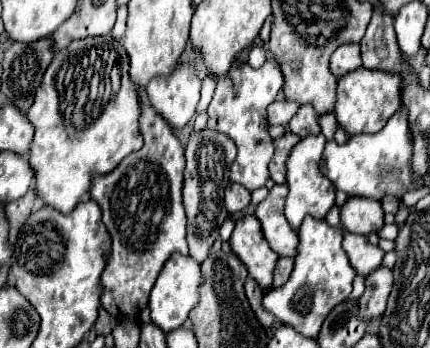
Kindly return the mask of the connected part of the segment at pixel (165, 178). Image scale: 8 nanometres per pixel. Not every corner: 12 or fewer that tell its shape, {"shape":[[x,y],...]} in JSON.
{"shape":[[141,101],[145,145],[89,195],[111,235],[101,307],[139,317],[189,255],[183,147]]}

